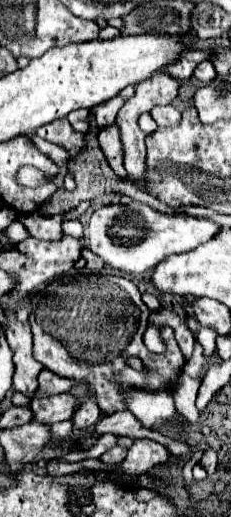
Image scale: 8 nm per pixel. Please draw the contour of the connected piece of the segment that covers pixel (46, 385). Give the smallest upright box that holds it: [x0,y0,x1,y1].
[34,369,76,397]

